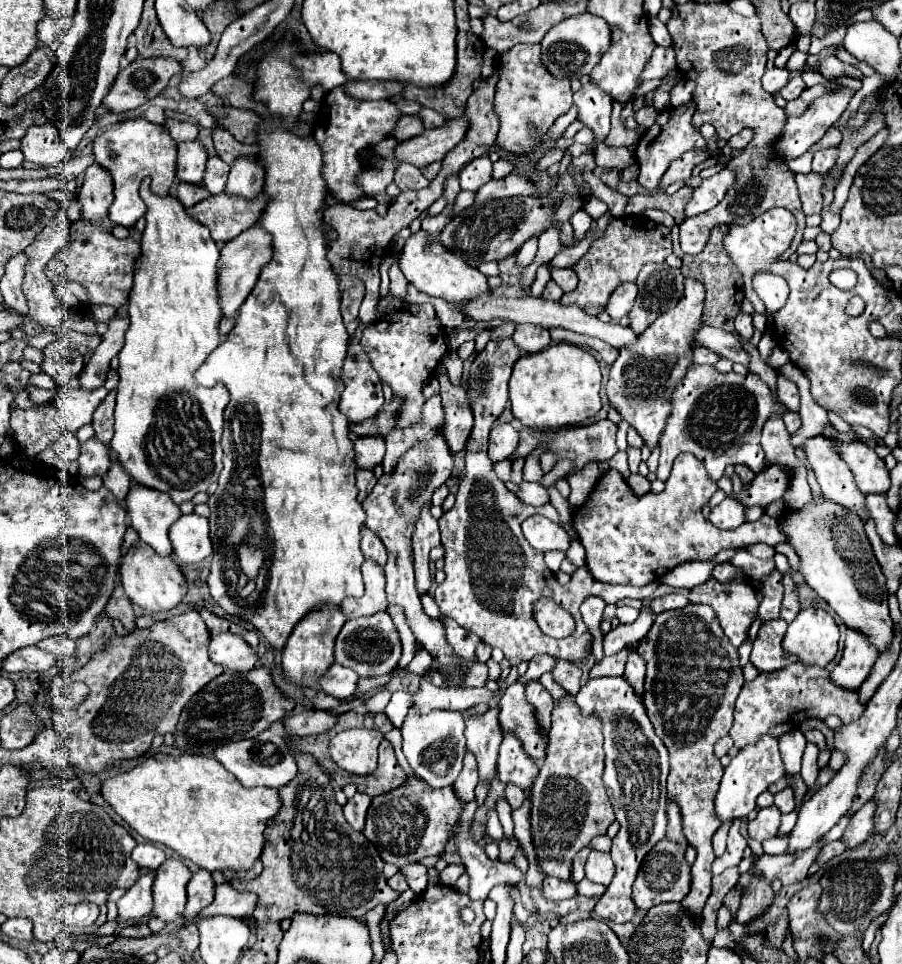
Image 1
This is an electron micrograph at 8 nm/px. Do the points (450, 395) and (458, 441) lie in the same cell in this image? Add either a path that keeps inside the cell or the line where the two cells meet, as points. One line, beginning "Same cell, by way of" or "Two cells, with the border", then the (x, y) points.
Same cell, by way of (452, 430)

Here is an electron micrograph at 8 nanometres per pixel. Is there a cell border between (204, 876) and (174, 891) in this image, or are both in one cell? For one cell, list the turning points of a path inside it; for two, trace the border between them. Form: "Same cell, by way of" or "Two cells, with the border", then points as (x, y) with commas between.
Two cells, with the border (183, 916), (185, 906), (187, 903), (187, 890), (185, 890), (185, 888), (187, 887), (188, 881), (192, 878), (193, 871)

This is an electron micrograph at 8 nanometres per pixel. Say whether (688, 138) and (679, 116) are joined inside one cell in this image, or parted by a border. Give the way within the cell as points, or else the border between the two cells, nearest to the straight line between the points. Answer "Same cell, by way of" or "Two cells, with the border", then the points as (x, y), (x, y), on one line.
Same cell, by way of (685, 127)

